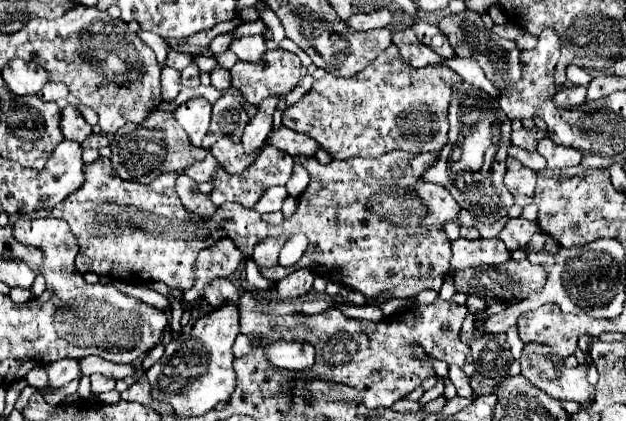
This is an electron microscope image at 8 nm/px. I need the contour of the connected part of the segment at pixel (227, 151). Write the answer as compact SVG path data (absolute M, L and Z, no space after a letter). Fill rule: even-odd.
M217 141L211 145L209 149L213 153L213 157L221 163L221 167L227 173L241 173L247 169L249 163L255 161L257 153L253 153L253 157L243 155L241 143L233 143L233 141Z

